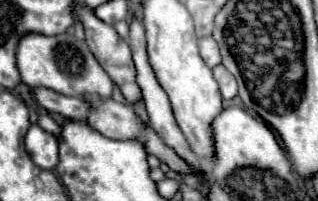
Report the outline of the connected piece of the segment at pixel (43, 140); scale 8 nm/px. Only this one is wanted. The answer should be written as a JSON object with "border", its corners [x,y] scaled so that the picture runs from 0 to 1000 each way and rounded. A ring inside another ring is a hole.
{"border":[[[101,622],[82,662],[82,751],[101,801],[132,841],[170,841],[182,821],[182,701],[126,622]]]}

